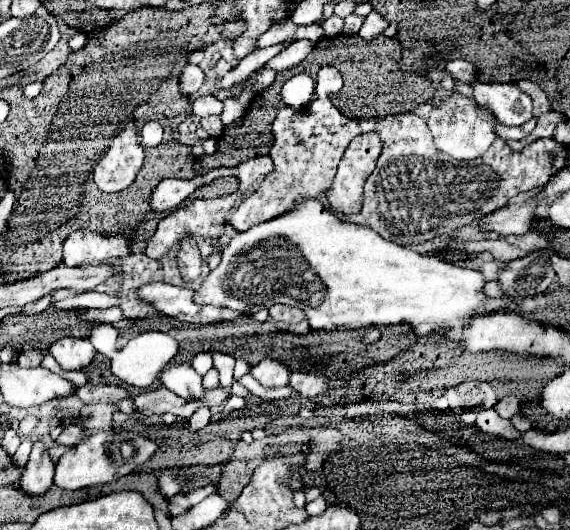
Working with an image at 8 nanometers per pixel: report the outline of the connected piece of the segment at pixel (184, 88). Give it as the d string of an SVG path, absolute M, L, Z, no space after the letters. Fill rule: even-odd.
M188 65L180 77L180 91L184 95L192 95L196 93L204 83L204 73L198 65Z

